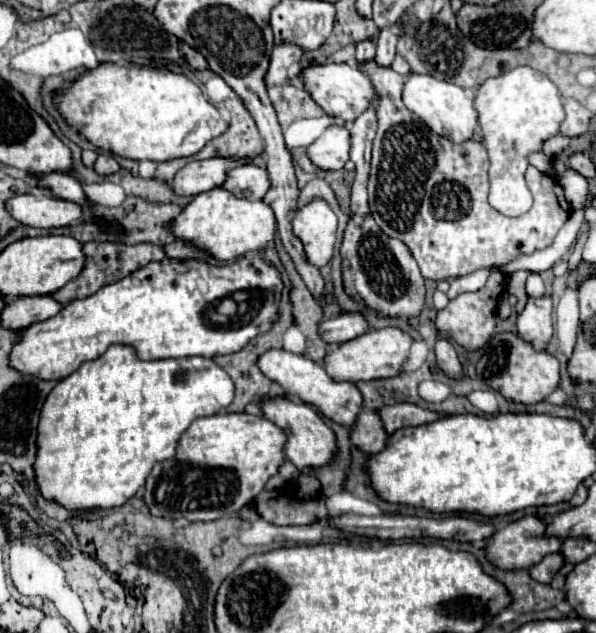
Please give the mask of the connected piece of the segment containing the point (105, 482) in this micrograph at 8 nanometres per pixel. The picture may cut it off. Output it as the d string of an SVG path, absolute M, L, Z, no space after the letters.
M111 345L101 357L97 357L93 361L85 361L77 371L73 371L69 377L61 379L53 387L53 391L47 395L47 399L45 399L45 403L41 407L41 419L39 419L39 427L37 427L37 463L33 463L33 471L37 471L37 489L39 489L41 495L45 495L45 499L53 499L55 503L61 503L63 507L69 507L69 511L119 507L127 499L131 499L145 485L145 479L147 479L147 475L149 475L149 471L153 469L155 463L171 459L175 455L175 447L179 443L181 433L197 417L209 417L209 415L215 415L215 413L223 411L233 401L233 395L235 395L235 385L233 385L231 377L219 365L215 365L213 359L207 359L207 357L181 357L181 359L141 361L141 359L137 359L133 347L129 347L129 345Z

